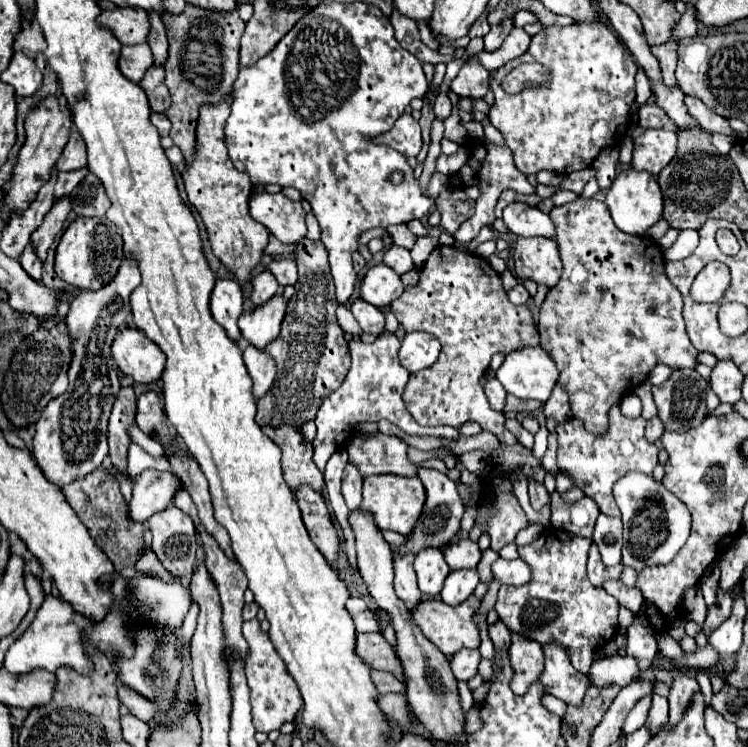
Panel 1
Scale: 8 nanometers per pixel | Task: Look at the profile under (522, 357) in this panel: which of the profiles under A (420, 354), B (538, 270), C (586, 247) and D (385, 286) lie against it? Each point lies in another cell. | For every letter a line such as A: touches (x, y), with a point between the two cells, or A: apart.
A: apart
B: apart
C: touches (553, 359)
D: apart

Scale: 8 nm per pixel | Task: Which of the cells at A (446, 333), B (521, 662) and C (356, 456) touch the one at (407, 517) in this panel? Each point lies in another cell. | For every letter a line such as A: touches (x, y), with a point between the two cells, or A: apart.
A: apart
B: apart
C: touches (390, 473)

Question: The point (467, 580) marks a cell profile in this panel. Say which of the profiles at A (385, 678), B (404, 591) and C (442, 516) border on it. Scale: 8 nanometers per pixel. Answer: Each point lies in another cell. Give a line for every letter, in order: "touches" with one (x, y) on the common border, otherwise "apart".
A: apart
B: apart
C: apart

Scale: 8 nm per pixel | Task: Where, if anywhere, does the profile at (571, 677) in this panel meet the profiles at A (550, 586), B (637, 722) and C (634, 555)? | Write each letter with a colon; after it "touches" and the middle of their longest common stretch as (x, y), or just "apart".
A: touches (567, 653)
B: apart
C: apart

